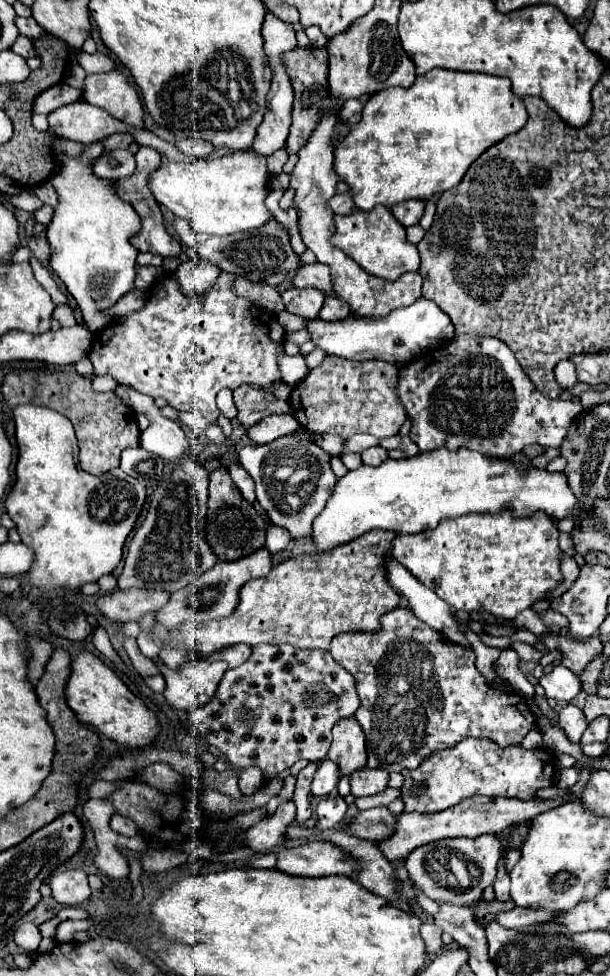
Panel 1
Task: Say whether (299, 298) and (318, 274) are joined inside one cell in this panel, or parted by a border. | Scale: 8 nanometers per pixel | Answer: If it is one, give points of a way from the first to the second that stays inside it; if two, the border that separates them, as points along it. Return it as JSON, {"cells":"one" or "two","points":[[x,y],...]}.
{"cells":"two","points":[[291,285],[298,288],[319,289],[319,291],[322,291],[324,294],[326,294],[326,296]]}

